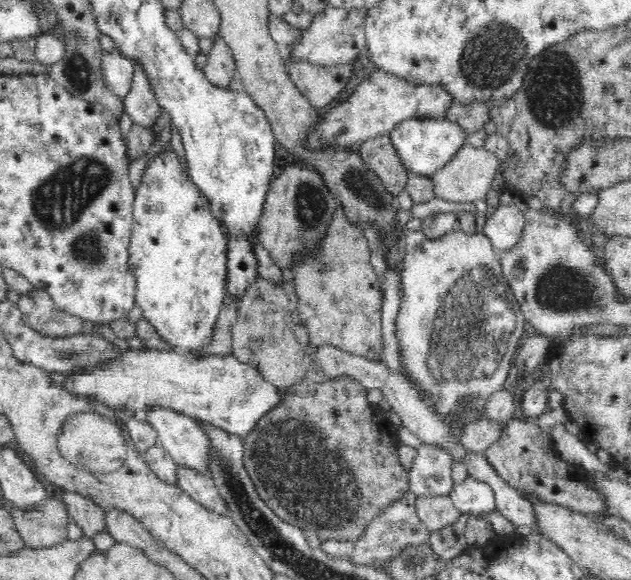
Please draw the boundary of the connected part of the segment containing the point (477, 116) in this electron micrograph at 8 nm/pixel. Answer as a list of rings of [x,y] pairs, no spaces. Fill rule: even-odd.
[[[472,100],[469,104],[454,102],[446,117],[459,124],[469,135],[484,129],[490,119],[490,107],[485,100]]]

